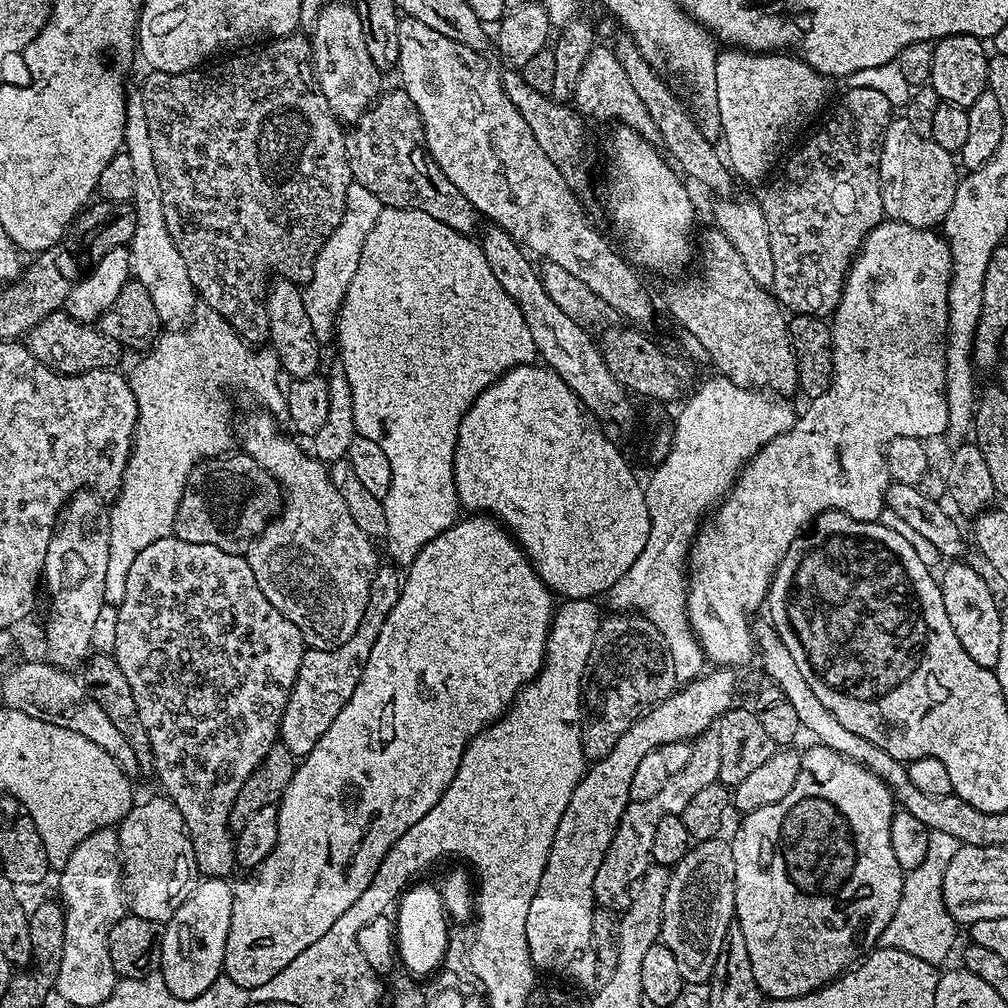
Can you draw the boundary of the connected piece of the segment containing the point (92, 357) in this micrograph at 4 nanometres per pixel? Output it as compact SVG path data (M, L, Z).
M67 311L51 312L46 314L36 325L28 331L26 347L42 366L54 370L63 376L77 376L86 374L90 370L103 368L115 369L122 355L122 349L114 338L100 331L99 327L89 324L79 324Z

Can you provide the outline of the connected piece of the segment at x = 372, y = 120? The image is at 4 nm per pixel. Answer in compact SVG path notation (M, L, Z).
M403 90L387 92L385 91L371 108L365 110L360 120L347 129L344 141L353 181L366 186L366 190L370 190L370 194L374 194L374 198L378 198L383 207L422 210L422 214L438 218L438 222L450 226L450 230L465 234L475 233L476 220L478 221L476 207L462 195L458 186L454 186L454 182L450 182L450 178L446 178L446 174L442 174L432 157L426 154L422 118L414 102L410 102L410 94Z

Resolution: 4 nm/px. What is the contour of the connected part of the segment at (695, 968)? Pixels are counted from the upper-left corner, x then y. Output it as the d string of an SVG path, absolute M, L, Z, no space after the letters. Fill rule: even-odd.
M722 839L693 843L668 877L660 940L674 954L688 986L704 986L711 981L714 962L718 962L728 928L734 923L734 854L731 843Z

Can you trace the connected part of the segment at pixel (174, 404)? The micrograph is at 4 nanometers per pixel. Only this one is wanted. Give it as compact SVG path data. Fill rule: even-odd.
M211 306L197 307L192 323L187 325L183 330L172 330L167 334L161 335L160 339L152 345L151 349L145 351L139 357L140 360L136 364L136 369L130 372L130 383L134 392L134 398L138 404L138 422L136 423L136 436L132 440L132 453L128 459L128 465L124 471L124 481L120 484L120 490L115 497L114 503L111 505L109 518L110 522L110 558L107 559L106 588L105 600L106 604L120 605L122 598L126 598L126 578L130 575L130 565L134 563L134 558L138 558L138 554L142 554L142 550L146 550L146 546L150 546L150 542L158 542L158 538L166 538L172 535L172 527L174 526L174 518L178 510L178 502L184 493L184 487L188 481L190 470L202 460L211 460L214 456L222 456L231 453L234 448L234 416L232 420L232 404L228 401L228 392L249 392L254 399L257 400L259 407L266 410L269 414L277 418L284 418L288 415L288 401L286 399L285 389L280 388L280 376L282 377L282 369L275 352L268 346L253 346L243 336L236 333L230 326L230 322L226 322L226 318L222 318L222 314L218 314Z

